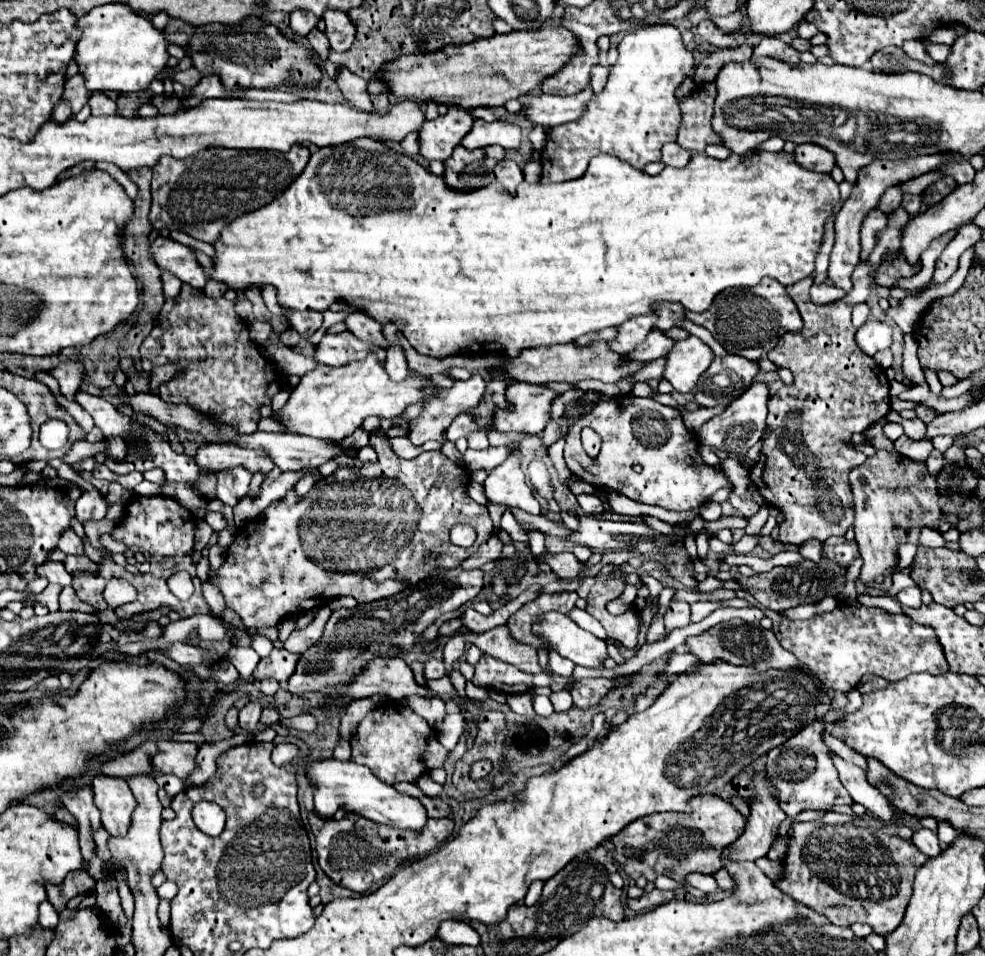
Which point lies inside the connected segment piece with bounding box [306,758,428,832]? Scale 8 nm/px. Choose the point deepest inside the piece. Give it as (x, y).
(348, 784)

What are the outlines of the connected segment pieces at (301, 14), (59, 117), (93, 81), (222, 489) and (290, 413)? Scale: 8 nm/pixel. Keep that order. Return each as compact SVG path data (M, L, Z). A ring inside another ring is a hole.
M296 10L290 14L290 28L296 36L306 36L310 30L316 28L316 24L318 24L318 18L304 10Z
M62 98L62 100L54 106L54 110L52 110L50 120L52 120L52 118L54 118L58 124L64 124L66 120L70 120L70 118L72 118L72 108L70 108L70 102Z
M110 2L78 18L82 36L76 44L76 62L90 92L138 92L164 70L170 54L164 30L158 30L146 14L138 14L126 2Z
M242 466L236 468L228 468L224 472L218 472L218 484L216 484L216 496L228 504L234 506L242 496L248 494L250 490L250 480L252 480L252 472L244 470Z
M372 352L364 360L350 362L344 366L324 366L318 364L316 370L304 374L300 384L292 390L288 404L280 410L280 422L298 434L308 434L314 438L340 440L352 434L364 418L394 418L400 416L408 404L428 398L436 390L432 376L412 374L402 382L392 382L386 374L384 364Z

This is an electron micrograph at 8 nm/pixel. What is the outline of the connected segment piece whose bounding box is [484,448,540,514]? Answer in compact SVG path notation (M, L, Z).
M520 448L510 450L508 458L498 464L484 482L484 496L489 503L520 508L530 514L540 514L540 504L526 484L525 475L521 470L522 452Z

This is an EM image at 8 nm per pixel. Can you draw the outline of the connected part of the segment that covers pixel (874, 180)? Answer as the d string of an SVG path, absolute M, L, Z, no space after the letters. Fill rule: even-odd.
M934 154L934 156L922 156L922 158L912 158L908 162L896 162L896 160L876 160L868 166L864 166L858 174L858 182L850 194L850 198L844 202L844 206L840 208L840 212L836 214L836 222L834 222L834 230L836 230L836 242L830 254L830 266L828 266L828 280L834 282L834 286L850 292L852 290L852 282L850 282L850 274L854 270L854 266L858 264L858 256L860 256L860 228L864 218L868 216L870 210L874 210L878 206L880 196L884 194L884 190L892 184L900 184L906 180L912 180L936 166L940 166L940 162L944 162L946 154Z

